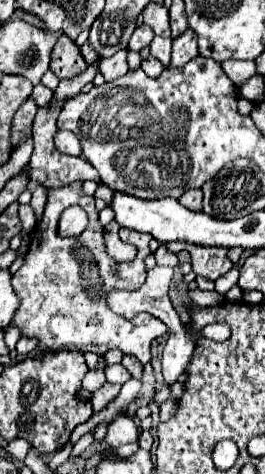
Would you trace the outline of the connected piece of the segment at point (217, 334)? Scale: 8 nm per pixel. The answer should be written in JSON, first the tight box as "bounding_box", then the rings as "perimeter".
{"bounding_box":[187,322,231,342],"perimeter":[[[219,322],[219,324],[209,324],[209,326],[205,326],[201,332],[193,332],[193,330],[189,330],[187,332],[191,338],[199,338],[199,336],[205,336],[205,338],[211,338],[211,340],[215,340],[215,342],[223,342],[223,340],[227,340],[229,338],[229,334],[231,334],[231,328],[223,322]]]}

